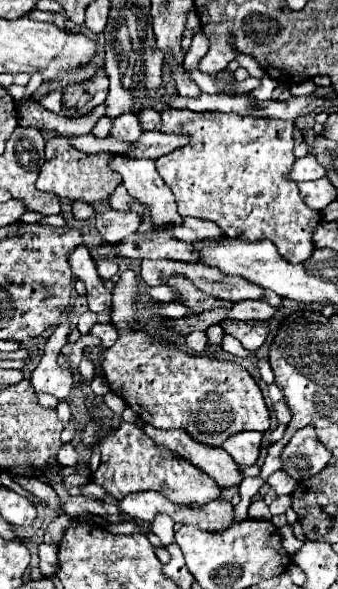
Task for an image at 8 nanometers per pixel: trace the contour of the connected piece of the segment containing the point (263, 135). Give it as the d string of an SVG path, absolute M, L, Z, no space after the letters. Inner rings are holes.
M165 109L161 113L161 131L187 135L189 143L167 153L155 161L155 167L175 195L181 217L197 217L217 223L227 237L241 241L269 239L279 249L281 257L289 263L303 263L313 253L311 235L321 221L321 215L309 209L299 197L297 183L287 179L293 167L293 123L281 119L255 119L237 117L235 113L199 115L187 109Z

